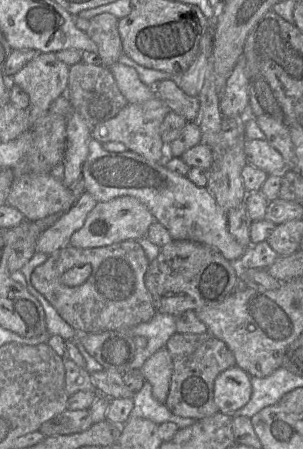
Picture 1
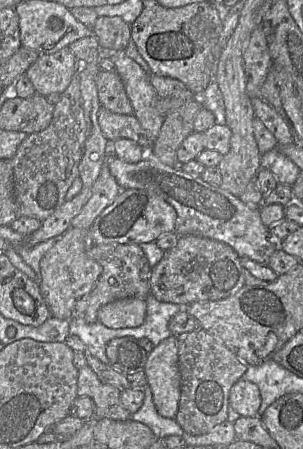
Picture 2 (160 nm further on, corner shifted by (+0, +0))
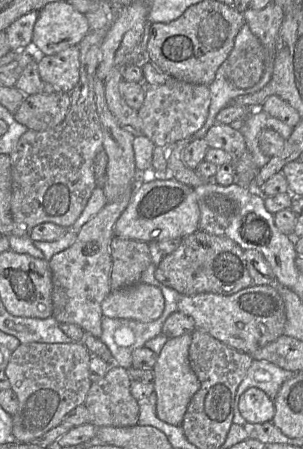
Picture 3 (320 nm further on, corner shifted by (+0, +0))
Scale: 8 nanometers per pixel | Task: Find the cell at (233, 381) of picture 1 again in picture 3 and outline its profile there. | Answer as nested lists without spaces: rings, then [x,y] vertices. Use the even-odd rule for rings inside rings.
[[[248,388],[238,402],[238,408],[249,423],[272,422],[275,414],[274,400],[259,388]]]

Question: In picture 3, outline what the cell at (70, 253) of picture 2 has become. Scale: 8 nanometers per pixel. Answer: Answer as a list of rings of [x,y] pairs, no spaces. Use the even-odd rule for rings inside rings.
[[[138,178],[124,194],[114,202],[108,202],[95,216],[78,231],[75,242],[58,252],[48,261],[52,273],[52,316],[59,323],[72,323],[97,338],[102,334],[101,303],[110,294],[112,259],[109,252],[114,235],[114,226],[129,204],[132,195],[141,182]]]

